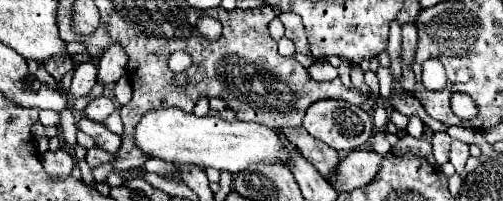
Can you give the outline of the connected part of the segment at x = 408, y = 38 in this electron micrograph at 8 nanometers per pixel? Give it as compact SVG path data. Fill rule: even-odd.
M401 25L401 29L403 29L403 61L411 65L415 55L415 45L417 45L417 31L415 25Z

